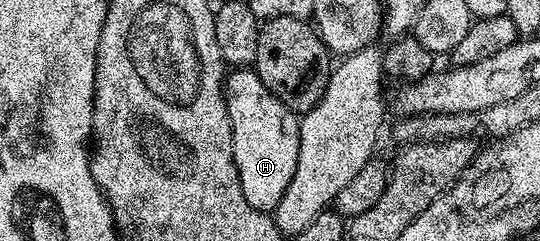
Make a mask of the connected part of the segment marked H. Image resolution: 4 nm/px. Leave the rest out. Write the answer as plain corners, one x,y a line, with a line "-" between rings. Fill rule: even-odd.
251,67
237,68
224,77
224,101
232,123
232,153
242,182
242,194
254,210
272,214
298,166
300,120
258,78

